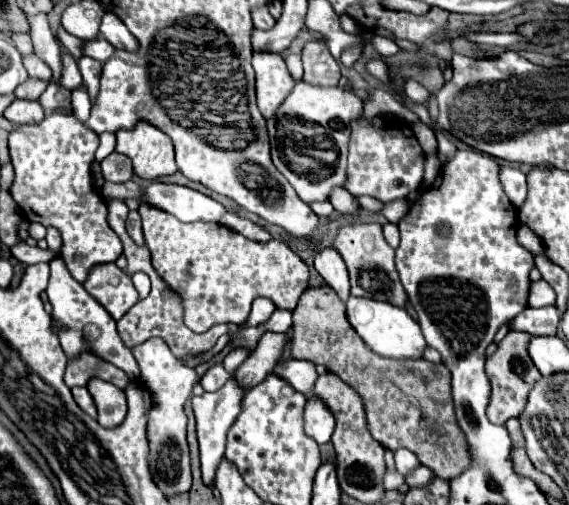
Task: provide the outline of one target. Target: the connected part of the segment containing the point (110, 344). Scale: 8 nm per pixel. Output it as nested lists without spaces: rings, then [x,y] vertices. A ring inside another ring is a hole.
[[[58,259],[50,263],[50,283],[48,283],[46,295],[48,295],[48,301],[52,303],[52,319],[54,319],[54,325],[58,327],[60,345],[68,357],[76,357],[80,351],[94,351],[96,355],[104,357],[104,361],[120,367],[130,379],[138,377],[138,365],[134,363],[130,349],[122,343],[116,331],[116,321],[80,283],[76,283],[70,277],[66,265],[62,265],[62,261]]]

